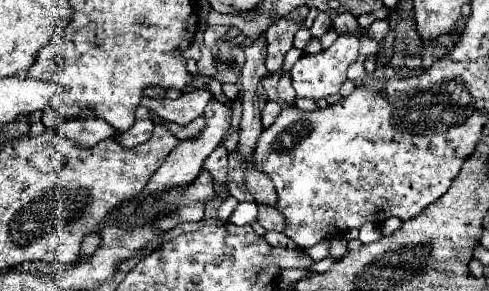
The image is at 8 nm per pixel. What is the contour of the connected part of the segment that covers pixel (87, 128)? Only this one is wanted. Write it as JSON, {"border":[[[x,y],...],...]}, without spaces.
{"border":[[[89,116],[85,120],[67,120],[59,126],[59,134],[75,142],[75,146],[79,148],[93,148],[97,142],[111,138],[115,130],[111,130],[111,126],[107,126],[107,122],[103,122],[101,118]]]}

